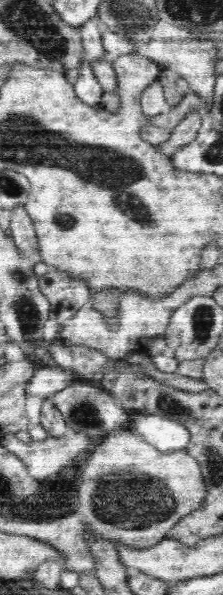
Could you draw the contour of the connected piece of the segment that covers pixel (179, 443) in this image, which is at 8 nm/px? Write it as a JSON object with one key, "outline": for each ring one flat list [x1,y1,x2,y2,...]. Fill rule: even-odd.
{"outline":[[131,412,133,431,144,438,144,440,155,446,163,453,173,450,185,450,190,442,189,430,181,422,167,416,157,414]]}

